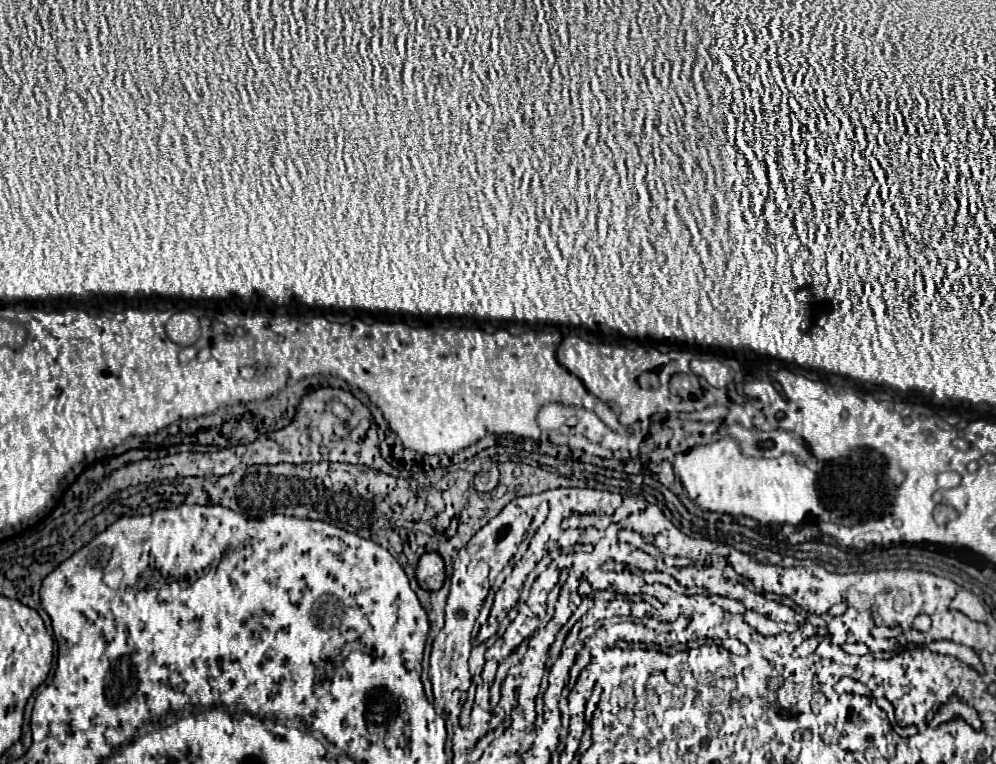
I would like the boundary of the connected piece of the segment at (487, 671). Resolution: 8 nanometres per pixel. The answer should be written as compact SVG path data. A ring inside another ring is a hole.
M486 658L483 671L481 673L481 679L484 683L492 684L495 674L498 668L499 662L494 658Z

